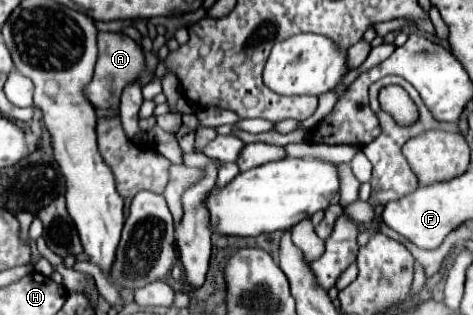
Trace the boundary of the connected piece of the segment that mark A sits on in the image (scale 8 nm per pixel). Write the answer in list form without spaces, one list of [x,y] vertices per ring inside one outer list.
[[[101,32],[99,34],[99,60],[95,66],[95,76],[93,76],[91,84],[85,88],[85,94],[93,102],[95,108],[119,110],[119,100],[121,100],[121,92],[125,86],[129,86],[131,82],[139,82],[141,86],[145,86],[153,80],[153,76],[143,76],[145,70],[147,70],[145,56],[133,38],[129,38],[127,34],[123,36],[123,34],[113,34],[113,32]]]

